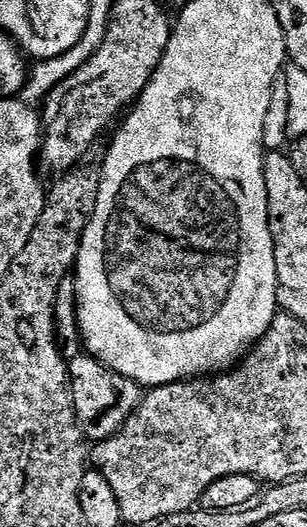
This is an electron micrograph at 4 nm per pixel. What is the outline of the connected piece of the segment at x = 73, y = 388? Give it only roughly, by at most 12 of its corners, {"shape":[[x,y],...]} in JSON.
{"shape":[[89,353],[72,357],[70,392],[82,434],[112,437],[143,388]]}

